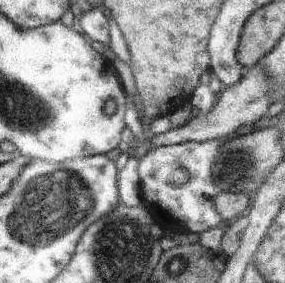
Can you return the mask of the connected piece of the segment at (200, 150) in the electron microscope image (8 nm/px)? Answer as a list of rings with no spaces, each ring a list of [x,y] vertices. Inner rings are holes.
[[[217,138],[204,142],[190,141],[177,145],[149,147],[148,152],[139,159],[137,171],[142,189],[141,202],[158,218],[162,229],[187,231],[202,234],[211,228],[223,226],[222,216],[218,214],[215,196],[219,188],[212,174],[214,162],[218,160],[224,146],[224,139]],[[174,168],[184,168],[188,172],[188,182],[184,186],[170,184],[169,176]]]

